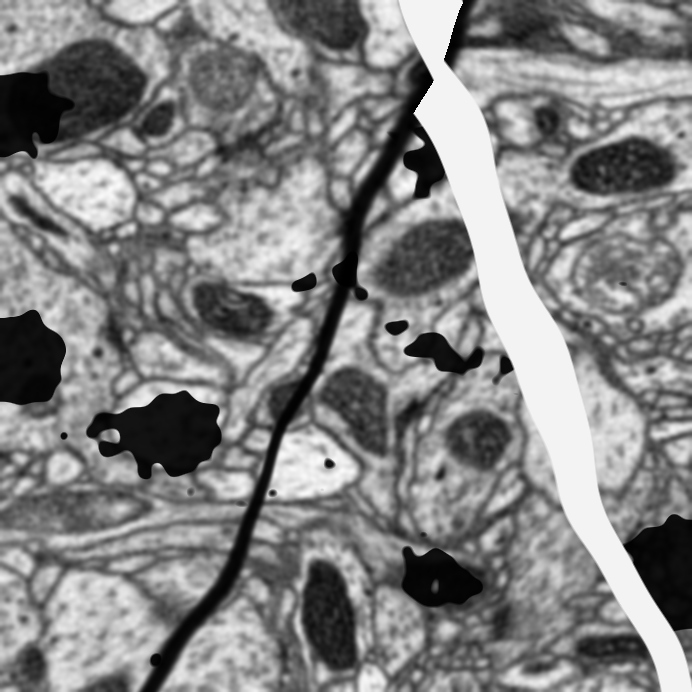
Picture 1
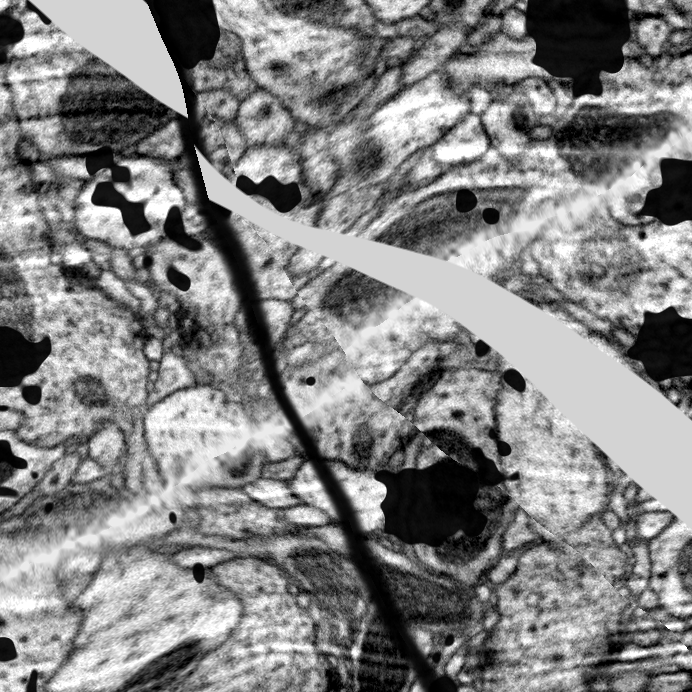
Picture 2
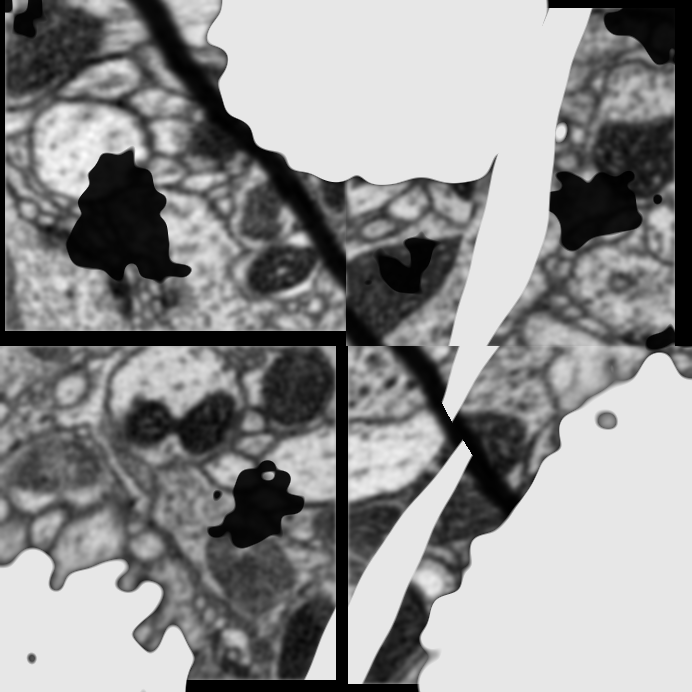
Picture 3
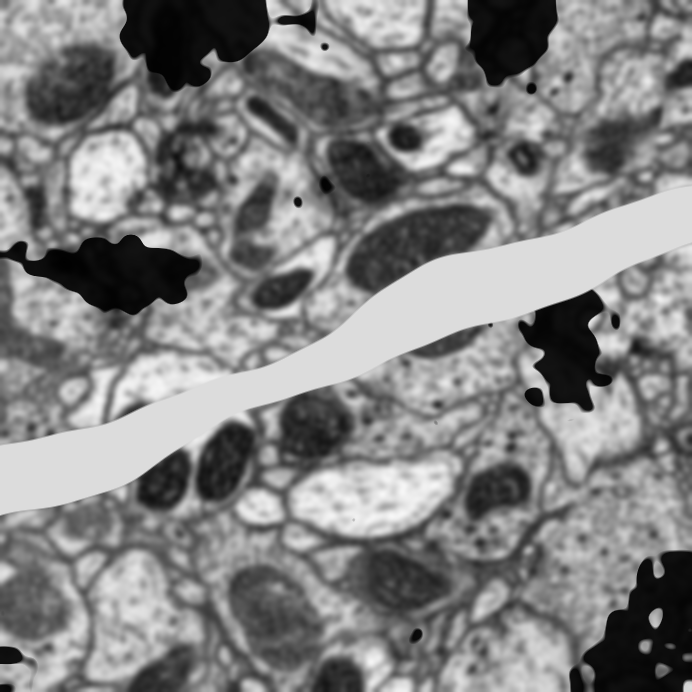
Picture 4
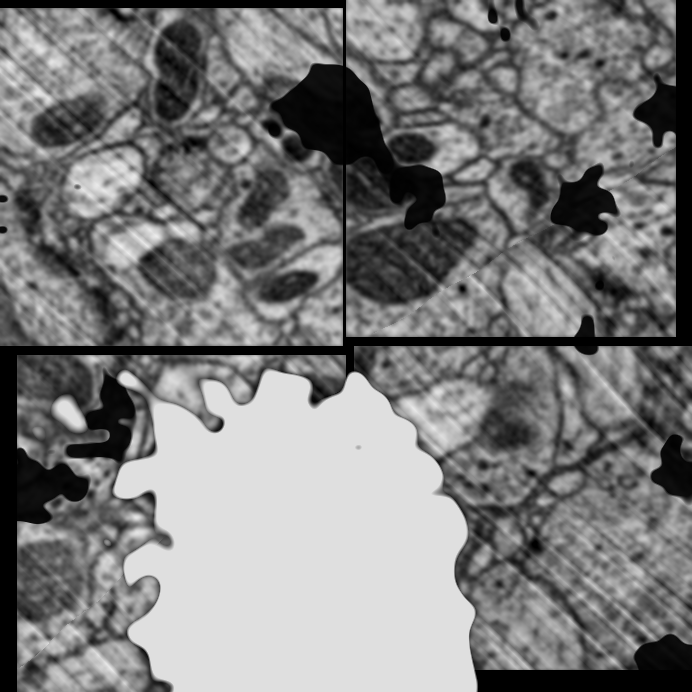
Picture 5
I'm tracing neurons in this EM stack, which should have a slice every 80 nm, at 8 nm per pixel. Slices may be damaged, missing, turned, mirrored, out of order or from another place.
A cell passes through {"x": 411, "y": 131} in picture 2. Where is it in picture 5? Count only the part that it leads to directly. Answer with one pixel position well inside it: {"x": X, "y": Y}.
{"x": 437, "y": 151}

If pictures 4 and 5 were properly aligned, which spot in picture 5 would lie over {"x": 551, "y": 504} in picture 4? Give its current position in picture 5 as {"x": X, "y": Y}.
{"x": 565, "y": 458}

